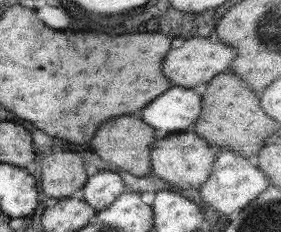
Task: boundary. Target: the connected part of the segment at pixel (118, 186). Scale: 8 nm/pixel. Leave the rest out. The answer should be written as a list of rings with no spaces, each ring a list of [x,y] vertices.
[[[100,170],[95,175],[87,177],[82,187],[83,201],[95,212],[106,209],[108,205],[128,189],[116,172]]]

